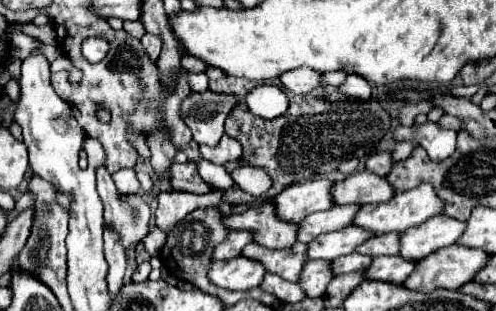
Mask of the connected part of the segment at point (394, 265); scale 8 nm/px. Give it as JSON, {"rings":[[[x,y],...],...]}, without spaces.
{"rings":[[[377,256],[373,264],[363,272],[365,280],[381,280],[389,284],[403,284],[403,280],[411,274],[415,262],[403,260],[401,256]]]}

